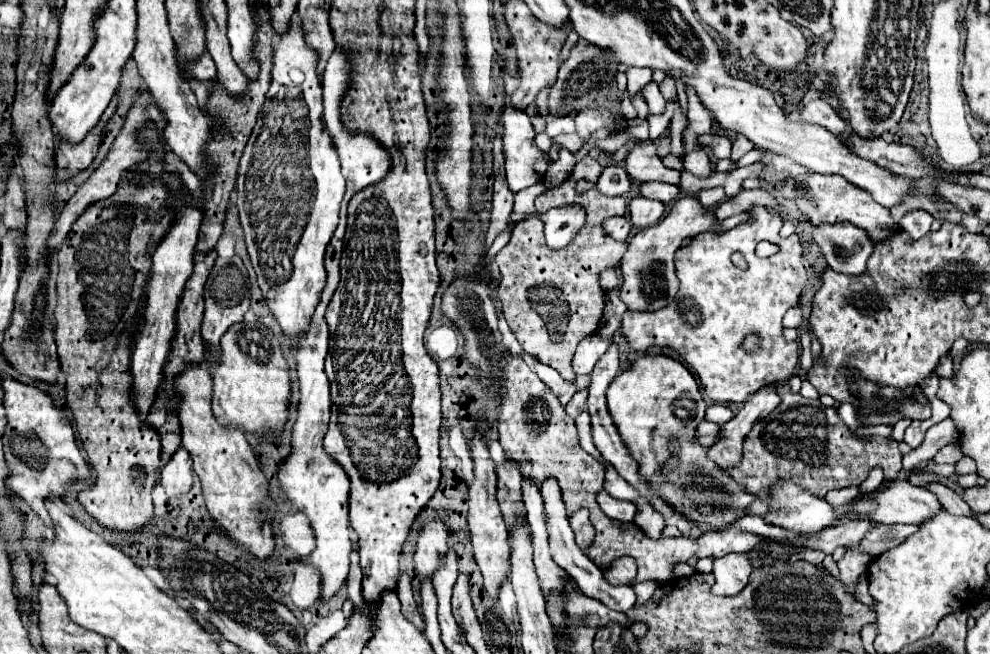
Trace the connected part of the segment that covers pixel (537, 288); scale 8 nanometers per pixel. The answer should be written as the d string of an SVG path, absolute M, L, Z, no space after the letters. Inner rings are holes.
M584 157L580 163L576 163L570 179L566 179L564 183L552 189L546 189L542 195L536 197L534 201L536 213L516 223L512 231L512 239L494 259L502 275L498 285L498 299L502 303L502 315L506 317L512 333L516 335L524 351L538 357L542 363L554 367L566 381L572 381L576 377L570 363L578 341L596 333L600 323L600 315L602 315L600 311L604 309L606 295L598 285L598 275L602 269L618 267L628 247L626 243L608 239L600 227L604 217L624 215L626 211L624 197L606 197L596 189L590 189L586 193L576 191L576 183L580 179L596 181L600 171L602 165L592 157ZM568 203L584 205L586 223L582 231L576 235L572 245L552 251L546 247L544 231L542 231L544 225L540 215L552 207L560 207ZM560 299L566 303L566 307L560 307L562 303Z

